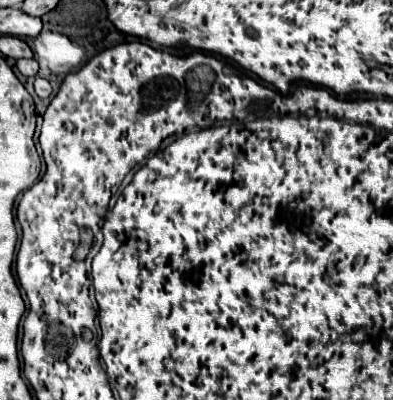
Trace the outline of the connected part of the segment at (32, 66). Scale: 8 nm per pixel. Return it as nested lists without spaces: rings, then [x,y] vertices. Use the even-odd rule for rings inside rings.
[[[19,59],[19,61],[17,61],[17,69],[19,69],[19,73],[25,75],[25,77],[35,77],[39,65],[37,65],[35,59]]]

